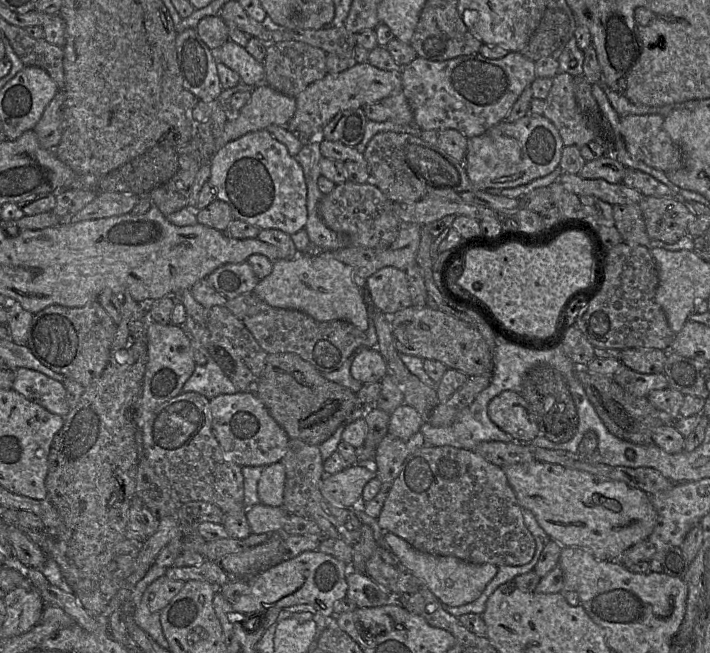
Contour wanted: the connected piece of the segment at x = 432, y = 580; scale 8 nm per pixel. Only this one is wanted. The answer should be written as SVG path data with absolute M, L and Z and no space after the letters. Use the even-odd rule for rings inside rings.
M385 532L384 541L398 560L427 588L450 607L457 607L475 601L484 591L487 584L497 574L498 567L490 564L475 564L466 562L454 556L438 556L419 551L397 535Z

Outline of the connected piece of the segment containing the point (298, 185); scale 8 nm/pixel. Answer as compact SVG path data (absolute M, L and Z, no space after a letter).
M266 129L247 133L227 143L215 152L209 161L209 182L215 187L217 199L226 202L234 219L242 220L260 229L278 229L293 235L305 228L307 222L307 185L304 172L287 147Z

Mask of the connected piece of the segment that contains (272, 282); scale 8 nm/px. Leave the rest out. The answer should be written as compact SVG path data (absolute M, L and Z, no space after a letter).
M331 252L299 253L295 258L278 259L273 262L271 273L260 280L253 293L275 308L296 310L317 321L347 321L363 332L369 326L367 306L359 288L352 279L352 268L334 258Z

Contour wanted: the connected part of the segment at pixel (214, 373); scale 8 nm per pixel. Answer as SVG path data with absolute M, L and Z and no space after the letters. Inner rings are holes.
M213 358L204 365L196 365L193 374L185 382L183 392L196 392L211 400L222 394L238 390Z

